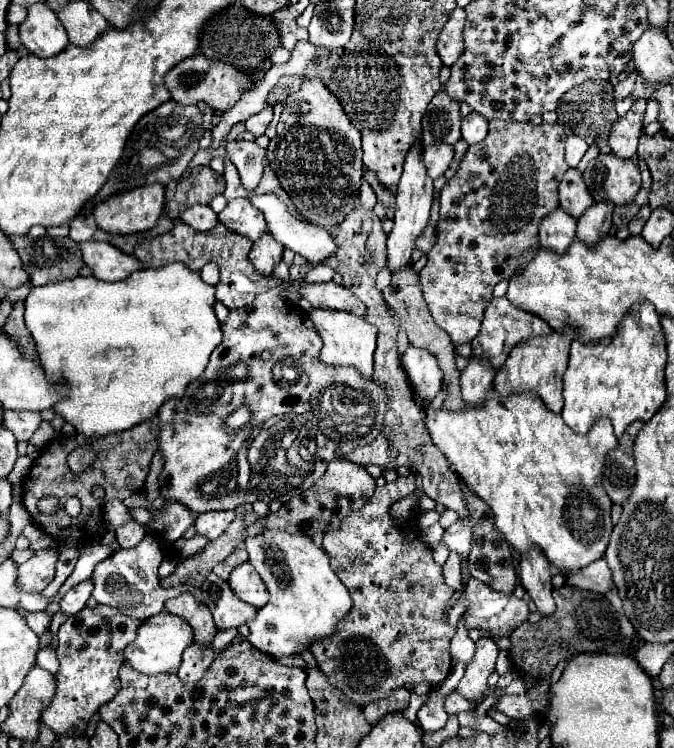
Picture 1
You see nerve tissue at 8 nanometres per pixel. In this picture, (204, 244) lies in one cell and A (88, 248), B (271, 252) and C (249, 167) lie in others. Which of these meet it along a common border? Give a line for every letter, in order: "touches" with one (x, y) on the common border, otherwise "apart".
A: touches (137, 260)
B: touches (254, 265)
C: apart

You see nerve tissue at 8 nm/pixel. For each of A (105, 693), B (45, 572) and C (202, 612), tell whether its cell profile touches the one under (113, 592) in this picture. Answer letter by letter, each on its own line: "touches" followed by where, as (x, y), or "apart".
A: touches (120, 611)
B: apart
C: touches (171, 597)

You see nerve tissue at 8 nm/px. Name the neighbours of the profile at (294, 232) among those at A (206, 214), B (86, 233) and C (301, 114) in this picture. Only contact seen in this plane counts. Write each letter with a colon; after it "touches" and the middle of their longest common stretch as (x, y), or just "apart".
A: apart
B: apart
C: touches (317, 224)

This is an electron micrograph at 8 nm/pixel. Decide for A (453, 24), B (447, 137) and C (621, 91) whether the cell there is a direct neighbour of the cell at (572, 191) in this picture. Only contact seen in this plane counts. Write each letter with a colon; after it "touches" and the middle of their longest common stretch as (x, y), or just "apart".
A: apart
B: apart
C: apart

